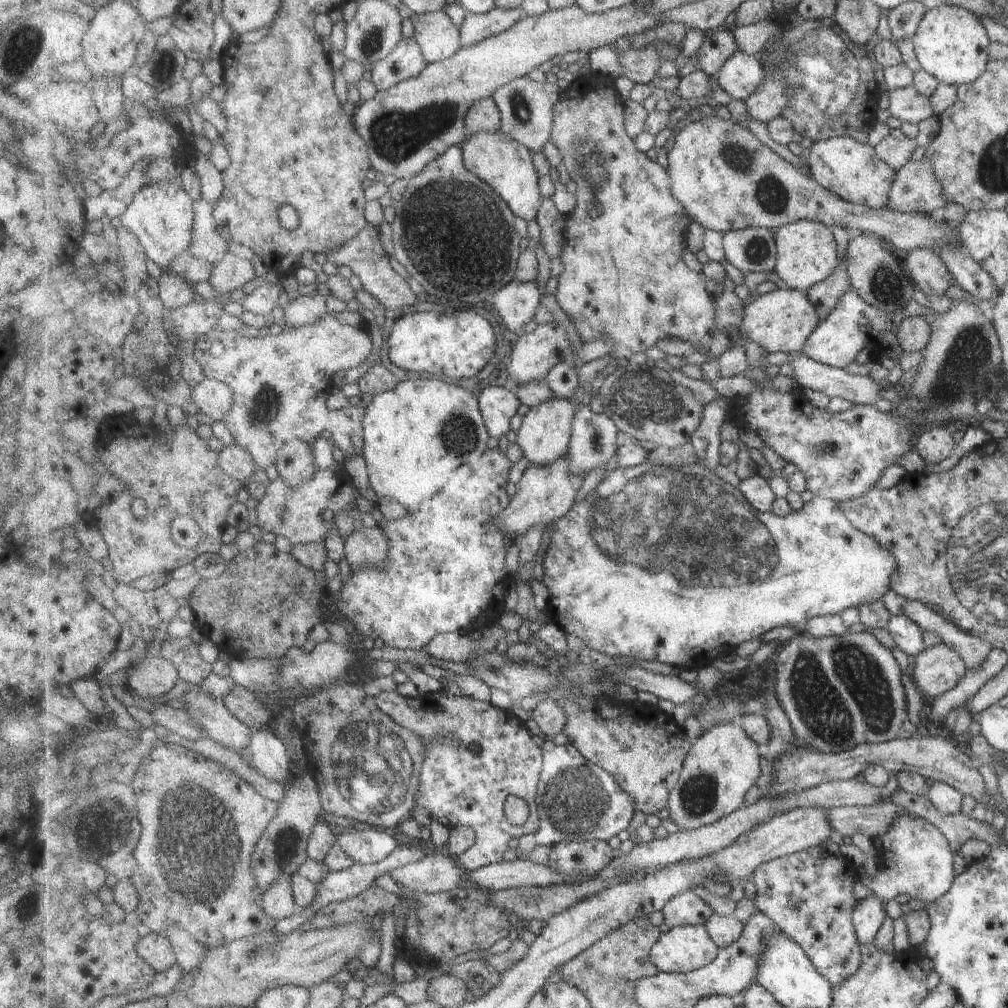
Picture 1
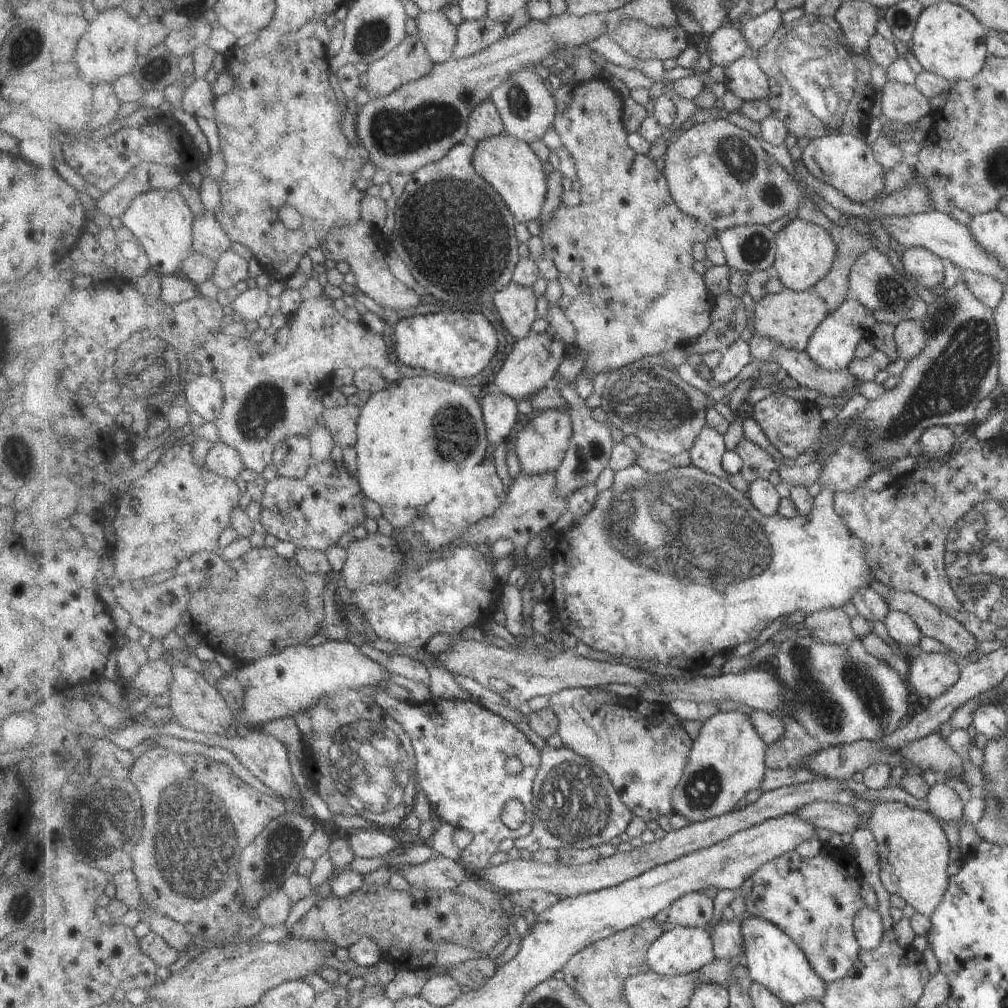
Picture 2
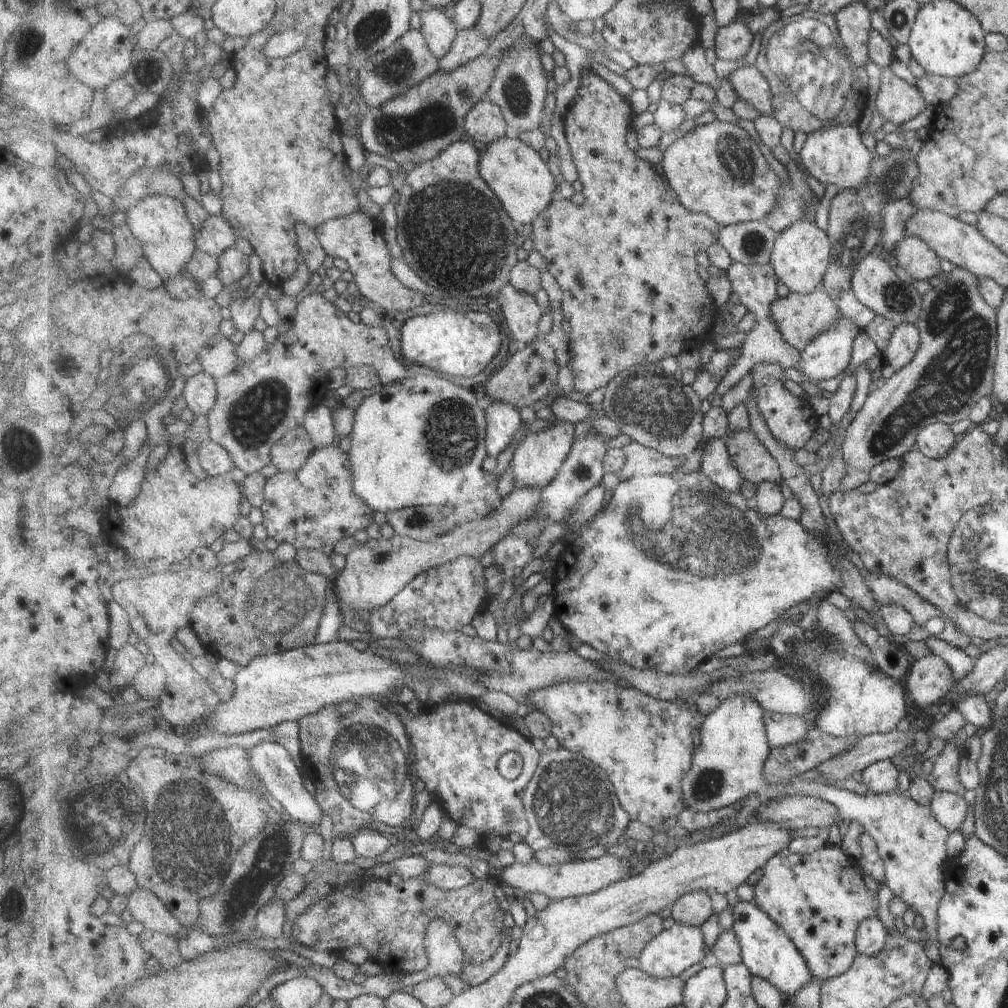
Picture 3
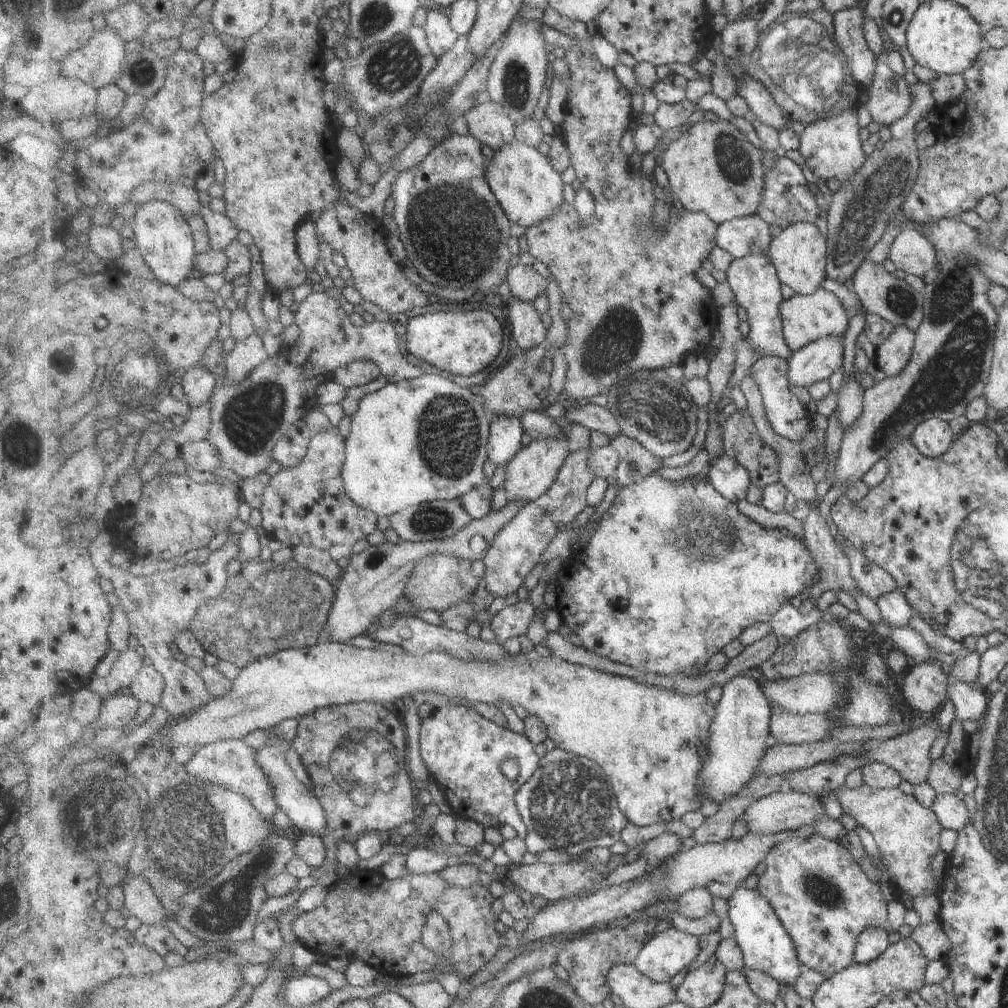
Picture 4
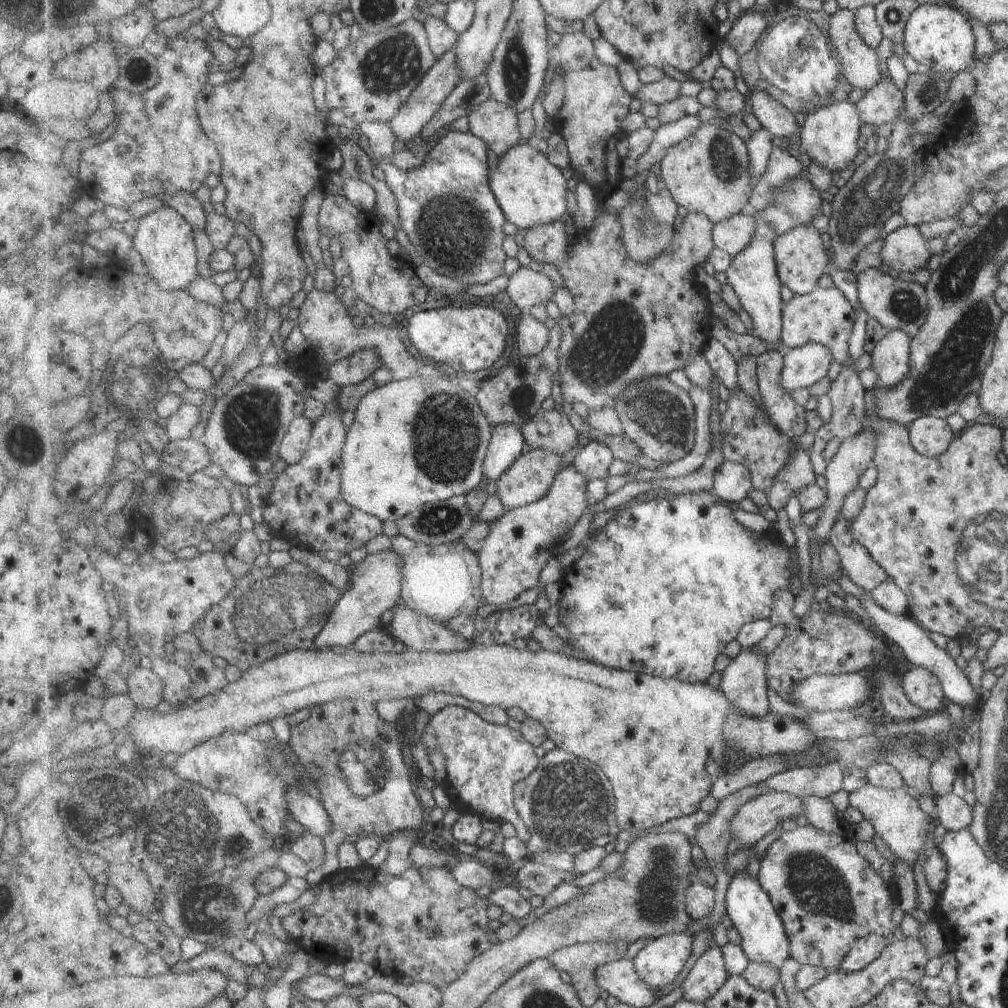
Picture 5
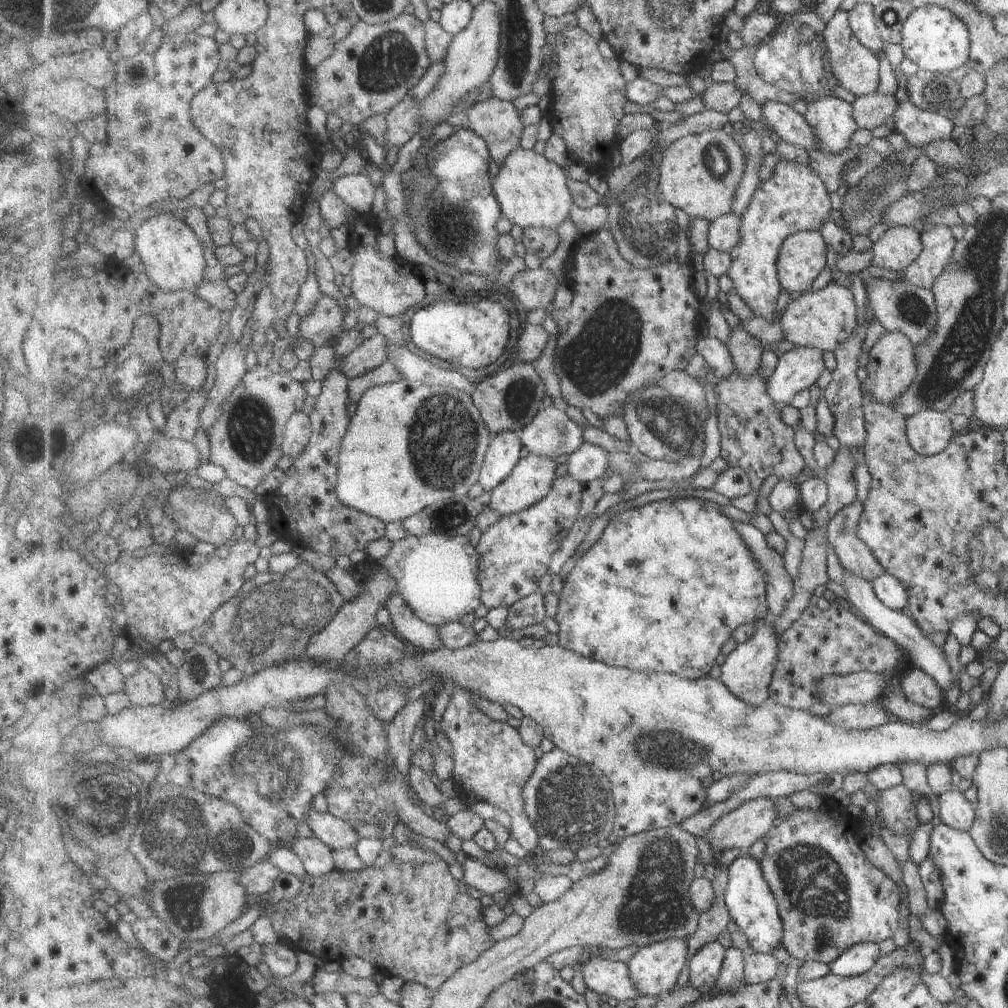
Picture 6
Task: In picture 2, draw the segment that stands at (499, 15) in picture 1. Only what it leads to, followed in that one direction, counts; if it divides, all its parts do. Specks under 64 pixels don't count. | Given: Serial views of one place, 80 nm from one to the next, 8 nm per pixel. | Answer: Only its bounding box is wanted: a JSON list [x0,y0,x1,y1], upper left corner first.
[453,16,511,59]

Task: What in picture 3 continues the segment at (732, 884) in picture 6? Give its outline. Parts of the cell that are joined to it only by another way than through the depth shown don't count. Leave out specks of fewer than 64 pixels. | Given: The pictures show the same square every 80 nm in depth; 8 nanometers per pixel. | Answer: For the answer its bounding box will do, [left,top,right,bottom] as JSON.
[732,900,815,1001]

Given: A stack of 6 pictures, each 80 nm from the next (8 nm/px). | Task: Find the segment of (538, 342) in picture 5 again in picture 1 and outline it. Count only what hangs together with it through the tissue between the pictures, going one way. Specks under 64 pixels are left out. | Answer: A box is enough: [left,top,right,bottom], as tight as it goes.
[492,279,542,334]

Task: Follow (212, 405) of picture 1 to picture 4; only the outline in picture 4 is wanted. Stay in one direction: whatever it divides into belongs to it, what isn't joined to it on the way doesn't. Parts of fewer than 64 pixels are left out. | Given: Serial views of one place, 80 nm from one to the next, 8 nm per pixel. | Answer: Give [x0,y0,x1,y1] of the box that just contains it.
[181,366,217,408]

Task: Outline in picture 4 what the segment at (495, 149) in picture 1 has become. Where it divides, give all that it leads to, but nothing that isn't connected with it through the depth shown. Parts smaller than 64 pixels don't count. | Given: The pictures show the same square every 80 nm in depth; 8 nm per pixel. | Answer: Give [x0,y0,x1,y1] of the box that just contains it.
[486,140,565,228]

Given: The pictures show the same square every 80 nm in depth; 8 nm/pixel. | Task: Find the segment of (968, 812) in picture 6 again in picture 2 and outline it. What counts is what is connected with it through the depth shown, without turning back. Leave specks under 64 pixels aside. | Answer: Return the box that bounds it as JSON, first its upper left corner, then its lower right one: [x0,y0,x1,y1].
[924,781,966,823]

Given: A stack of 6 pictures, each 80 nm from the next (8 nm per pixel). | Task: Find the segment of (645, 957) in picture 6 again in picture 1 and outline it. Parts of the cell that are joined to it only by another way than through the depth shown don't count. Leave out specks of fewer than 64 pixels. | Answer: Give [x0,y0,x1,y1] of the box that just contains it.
[652,925,720,973]

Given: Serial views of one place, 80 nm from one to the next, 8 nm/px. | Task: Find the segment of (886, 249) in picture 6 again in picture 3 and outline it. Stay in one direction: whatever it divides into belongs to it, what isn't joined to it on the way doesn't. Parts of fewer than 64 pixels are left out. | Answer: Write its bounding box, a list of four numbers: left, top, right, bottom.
[892,236,941,280]

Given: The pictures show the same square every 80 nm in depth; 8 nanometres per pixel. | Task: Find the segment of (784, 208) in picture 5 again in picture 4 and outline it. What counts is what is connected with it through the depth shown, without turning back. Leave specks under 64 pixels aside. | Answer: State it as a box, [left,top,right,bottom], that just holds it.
[726,252,795,362]

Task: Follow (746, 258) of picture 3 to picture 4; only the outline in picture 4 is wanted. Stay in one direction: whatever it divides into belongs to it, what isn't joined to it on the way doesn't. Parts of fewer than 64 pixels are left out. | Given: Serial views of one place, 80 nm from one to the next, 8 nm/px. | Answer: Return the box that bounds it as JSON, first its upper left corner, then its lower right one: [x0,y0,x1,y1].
[716,215,775,259]

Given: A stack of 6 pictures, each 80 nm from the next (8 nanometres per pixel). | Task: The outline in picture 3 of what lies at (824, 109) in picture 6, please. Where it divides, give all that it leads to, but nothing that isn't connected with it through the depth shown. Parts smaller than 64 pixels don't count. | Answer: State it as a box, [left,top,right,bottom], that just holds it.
[799,122,871,192]

